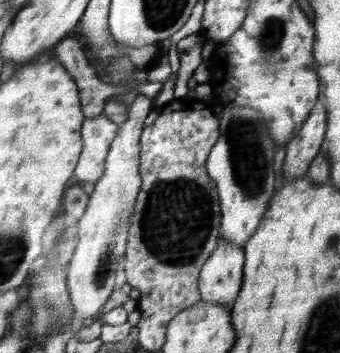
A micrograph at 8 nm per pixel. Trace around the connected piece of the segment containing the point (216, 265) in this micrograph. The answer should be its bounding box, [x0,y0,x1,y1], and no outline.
[200,238,245,308]

